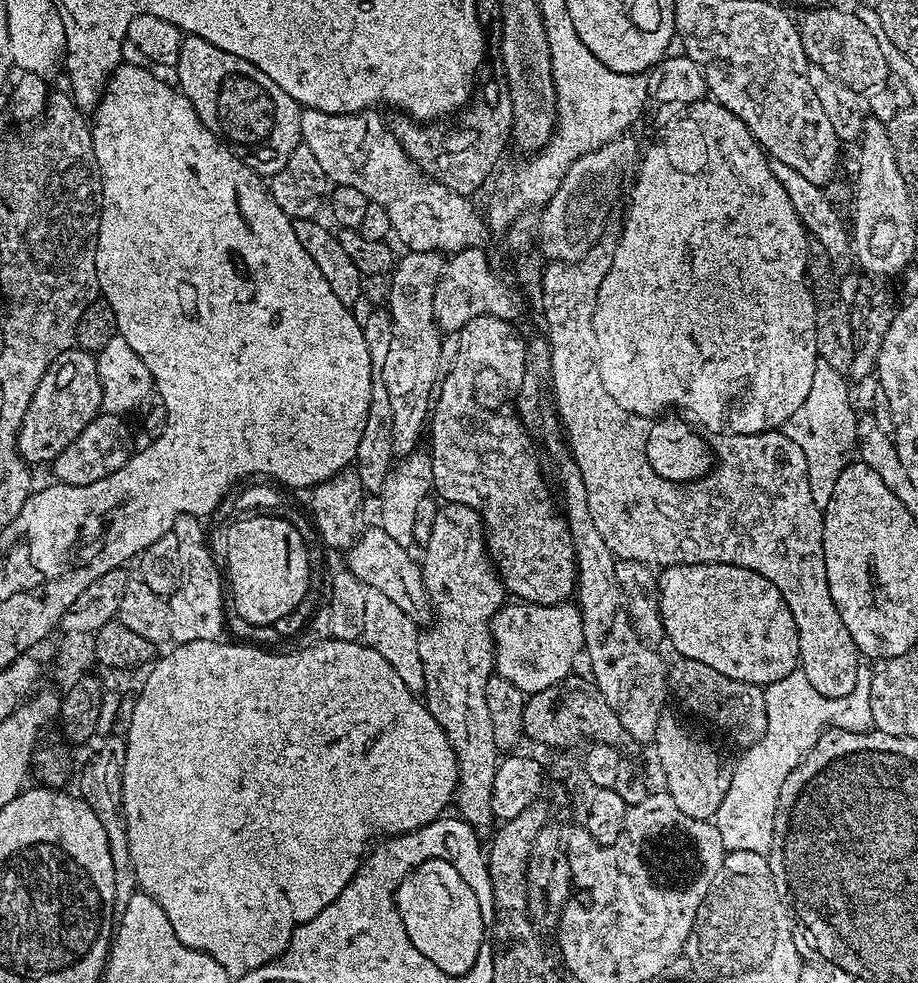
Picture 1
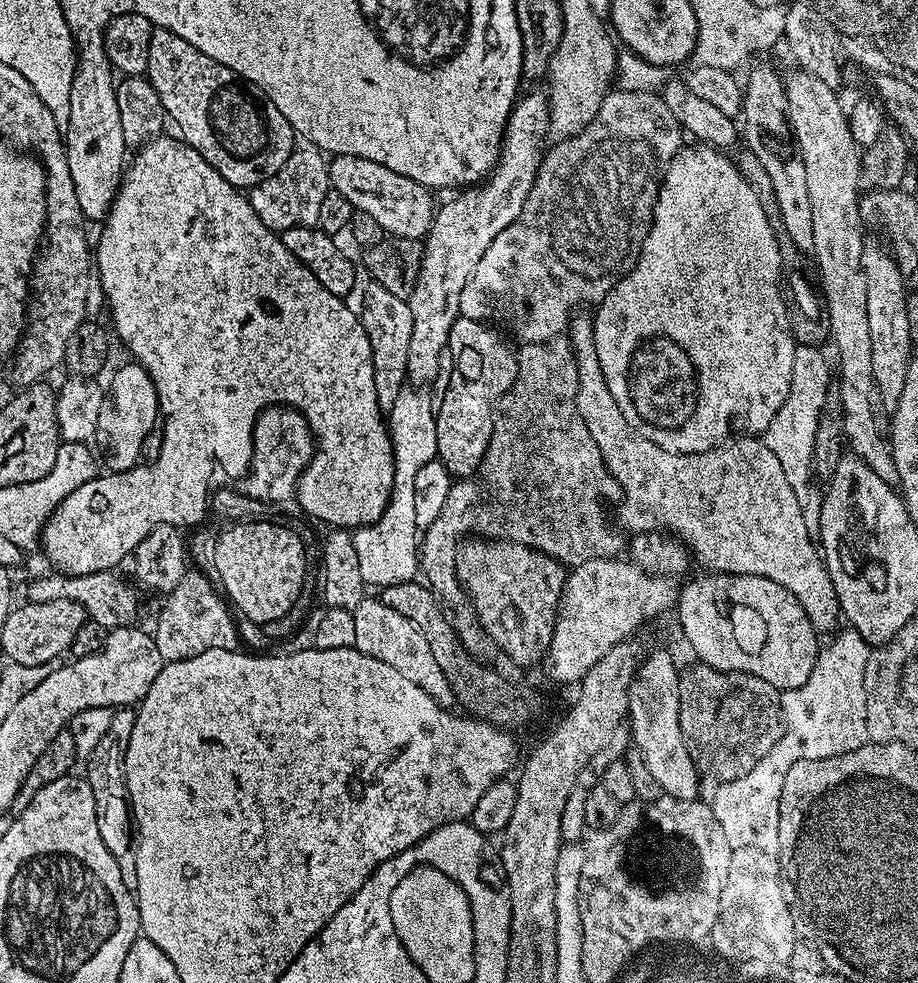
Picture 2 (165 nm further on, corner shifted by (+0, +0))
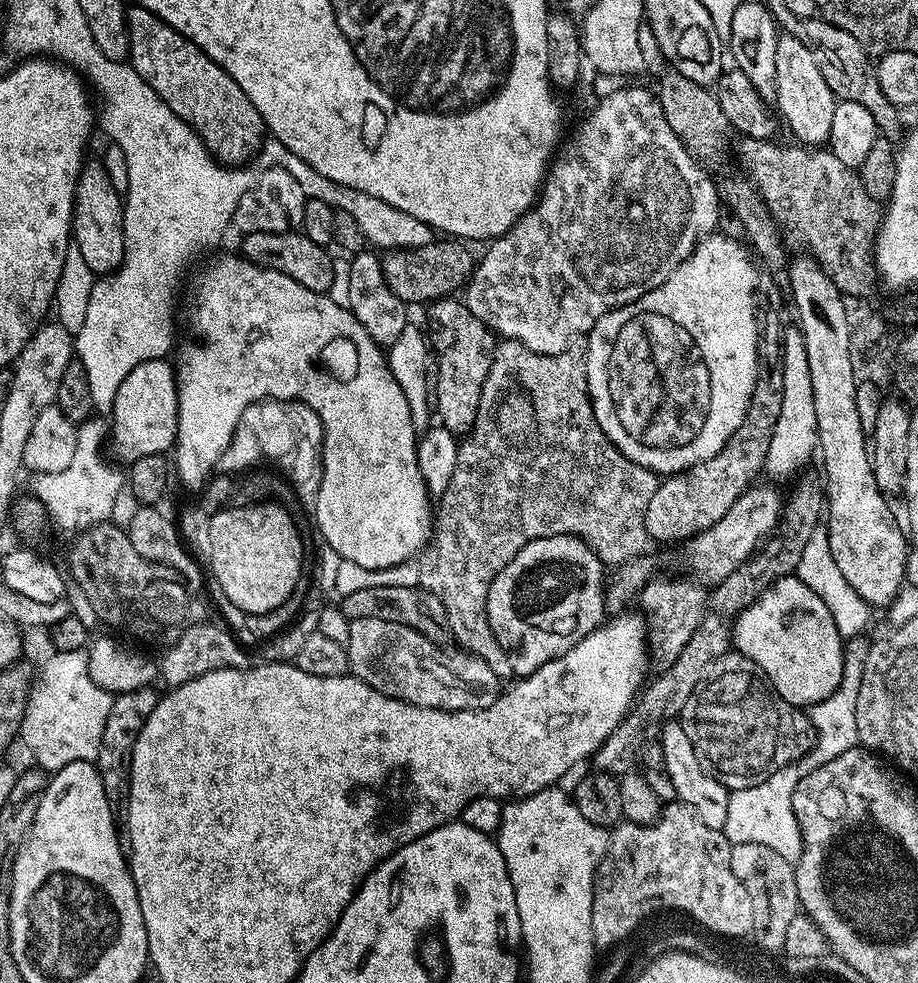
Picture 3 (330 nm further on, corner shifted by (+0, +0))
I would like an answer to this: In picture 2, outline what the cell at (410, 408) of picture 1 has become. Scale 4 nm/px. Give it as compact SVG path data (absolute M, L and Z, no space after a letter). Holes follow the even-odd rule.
M547 91L526 92L512 108L496 167L483 182L457 191L453 200L437 207L432 228L423 241L424 257L418 270L418 282L406 298L414 318L408 355L409 381L424 382L420 380L432 380L439 374L440 359L443 356L445 359L450 330L460 316L462 290L470 274L474 274L474 266L482 262L482 254L490 250L490 242L494 242L506 226L520 219L522 206L526 206L526 198L530 198L545 147L544 136L549 135L549 110Z

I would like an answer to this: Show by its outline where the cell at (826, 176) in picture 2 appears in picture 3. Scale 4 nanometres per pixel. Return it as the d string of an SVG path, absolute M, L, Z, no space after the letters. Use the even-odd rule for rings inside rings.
M787 34L781 35L778 51L774 53L774 74L776 75L775 107L780 107L788 128L797 136L795 138L804 146L820 146L830 134L830 124L837 99L832 95L830 86L826 86L826 78L822 78L822 70L818 70L818 62L814 62L810 50L798 42L798 38Z

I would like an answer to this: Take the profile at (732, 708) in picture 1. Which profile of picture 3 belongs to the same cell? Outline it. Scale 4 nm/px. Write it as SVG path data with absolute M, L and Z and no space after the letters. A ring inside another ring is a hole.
M730 650L722 658L718 658L708 669L704 679L698 682L694 692L696 696L690 694L692 704L686 702L688 712L681 712L680 724L686 730L700 764L708 764L709 775L729 790L754 786L775 773L773 768L760 768L760 766L762 766L762 756L764 760L768 760L768 748L774 750L780 730L784 730L784 740L786 738L790 740L790 752L796 760L801 760L812 749L816 731L812 728L809 713L795 708L793 704L782 699L766 678L764 671L741 652Z

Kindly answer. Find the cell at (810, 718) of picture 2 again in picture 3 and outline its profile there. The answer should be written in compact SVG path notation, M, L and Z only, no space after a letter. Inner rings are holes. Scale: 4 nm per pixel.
M864 634L851 637L844 646L844 665L842 666L842 682L830 698L811 705L810 719L812 728L816 731L816 739L812 741L812 749L797 760L795 764L788 764L770 774L762 782L754 786L746 786L729 791L729 806L727 807L726 822L722 829L724 837L731 845L742 842L758 842L758 846L770 846L777 854L782 854L792 865L798 862L802 854L802 834L798 826L798 818L794 818L794 790L810 770L818 770L818 766L826 766L826 762L838 758L838 754L846 754L846 750L860 744L858 734L858 686L862 686L862 670L864 658L868 655L870 640Z

